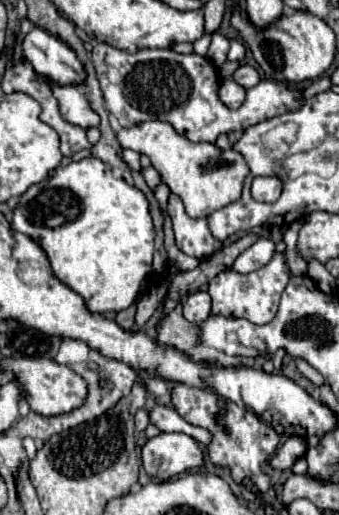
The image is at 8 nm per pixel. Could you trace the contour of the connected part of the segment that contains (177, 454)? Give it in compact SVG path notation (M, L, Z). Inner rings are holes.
M160 433L142 447L144 471L156 481L168 481L202 463L202 447L184 433Z

